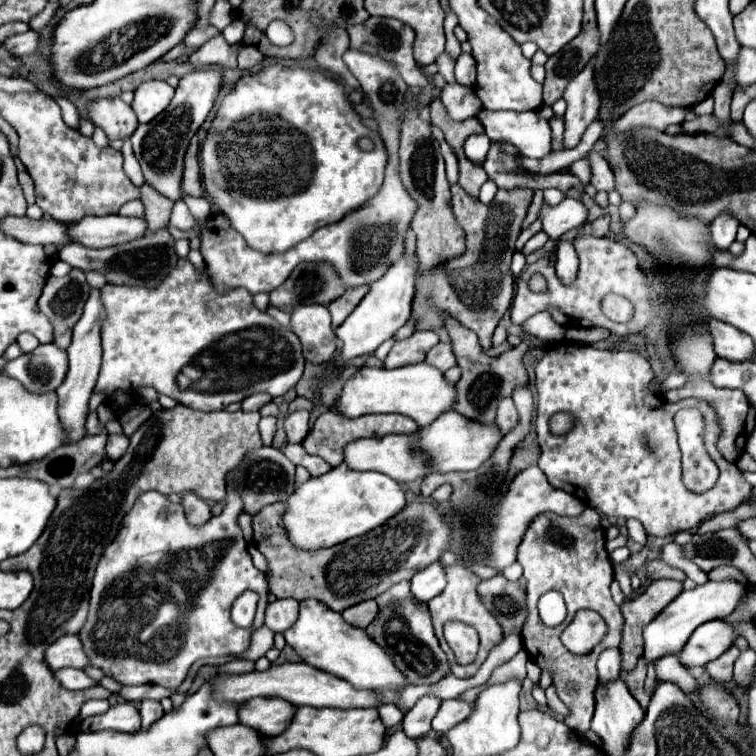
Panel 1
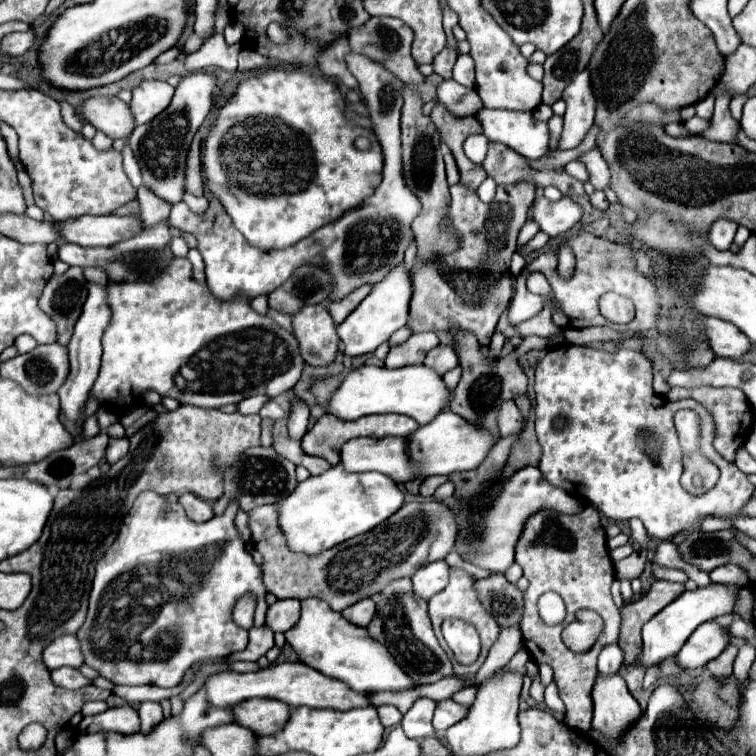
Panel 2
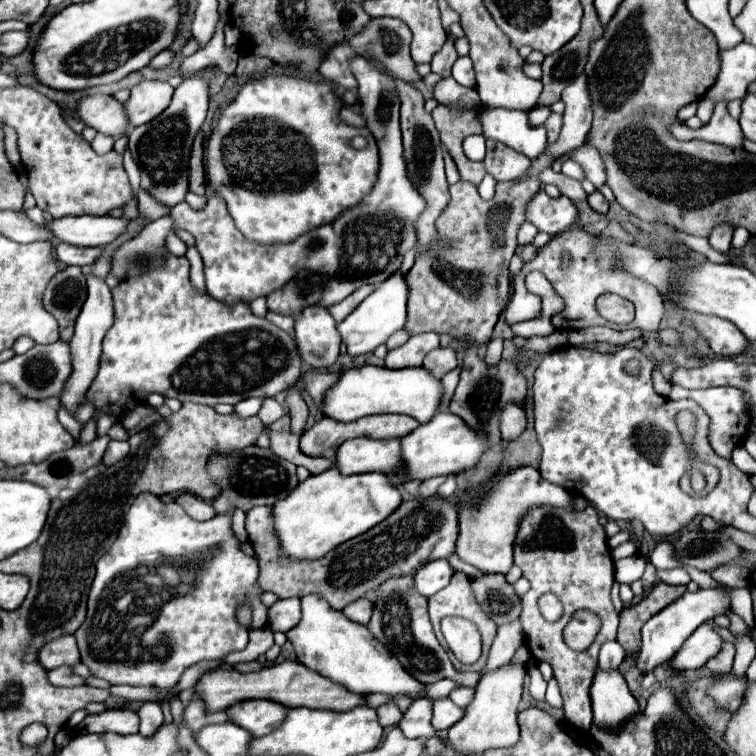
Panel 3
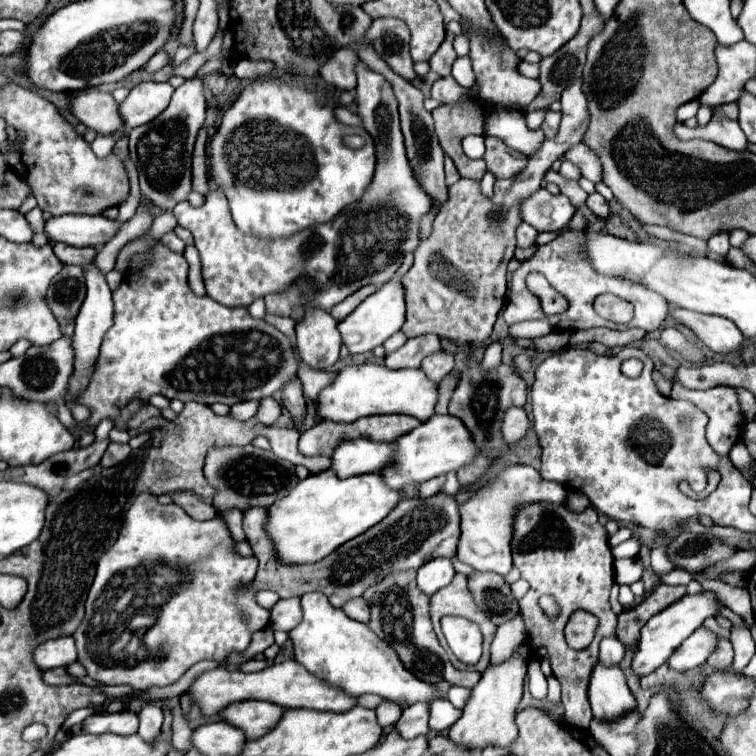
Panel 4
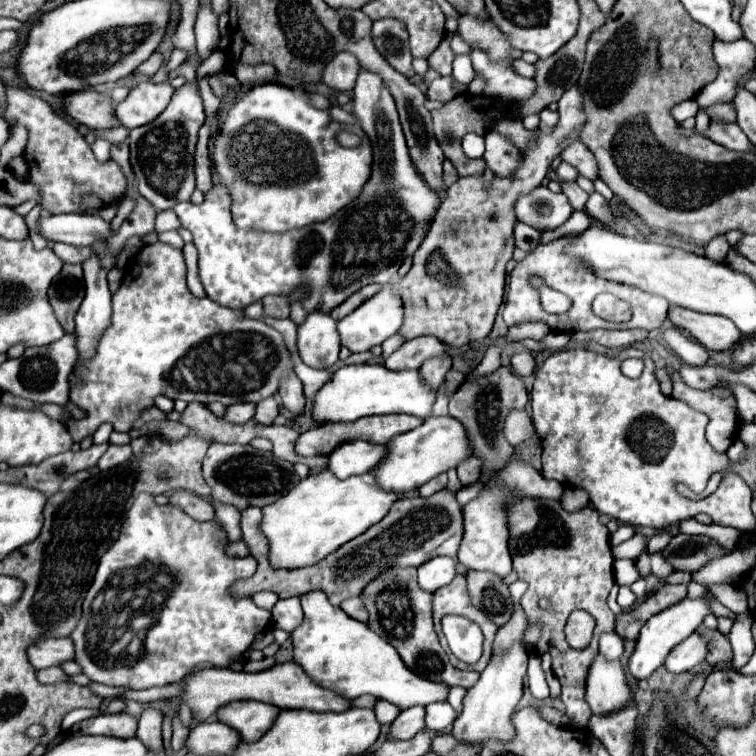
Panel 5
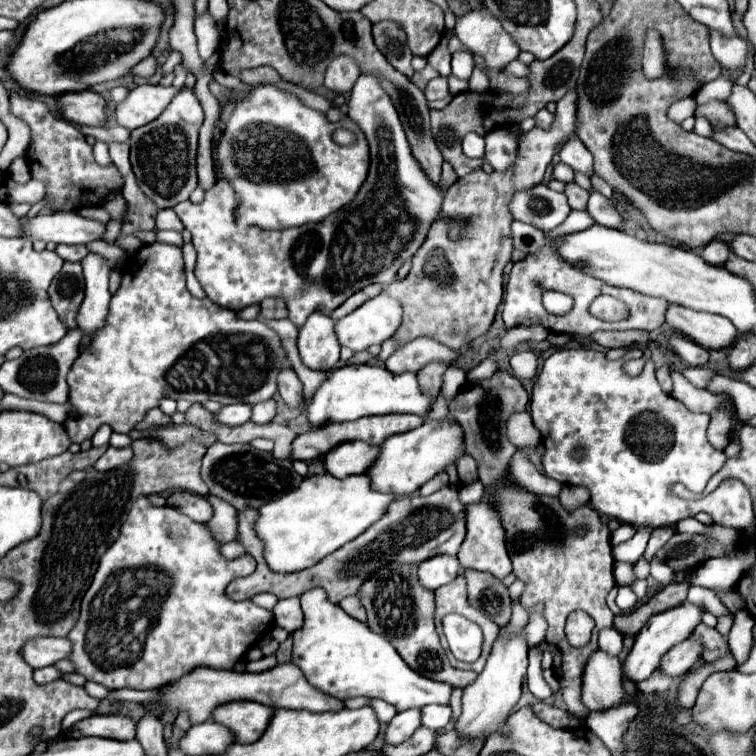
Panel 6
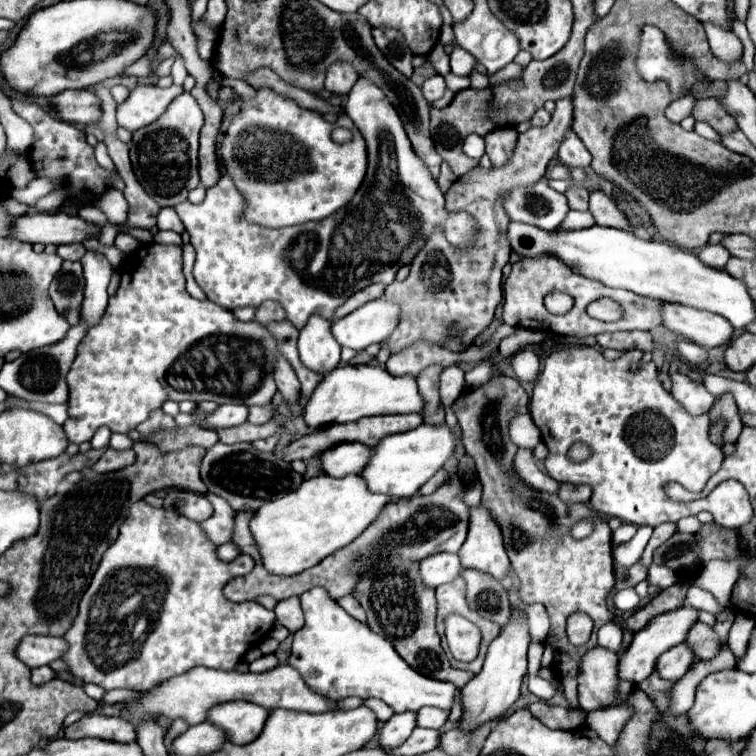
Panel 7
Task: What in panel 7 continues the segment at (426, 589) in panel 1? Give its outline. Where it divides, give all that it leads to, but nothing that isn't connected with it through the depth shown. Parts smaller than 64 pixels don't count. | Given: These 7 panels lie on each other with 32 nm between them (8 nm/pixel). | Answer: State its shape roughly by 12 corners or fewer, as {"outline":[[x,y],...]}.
{"outline":[[432,554],[420,562],[420,576],[432,588],[458,578],[458,554]]}

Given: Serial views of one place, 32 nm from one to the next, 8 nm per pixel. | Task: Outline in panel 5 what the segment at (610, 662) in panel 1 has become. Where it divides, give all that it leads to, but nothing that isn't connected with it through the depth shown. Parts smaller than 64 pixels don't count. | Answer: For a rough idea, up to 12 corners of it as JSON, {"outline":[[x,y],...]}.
{"outline":[[616,632],[600,636],[600,652],[618,660],[624,652],[622,638]]}

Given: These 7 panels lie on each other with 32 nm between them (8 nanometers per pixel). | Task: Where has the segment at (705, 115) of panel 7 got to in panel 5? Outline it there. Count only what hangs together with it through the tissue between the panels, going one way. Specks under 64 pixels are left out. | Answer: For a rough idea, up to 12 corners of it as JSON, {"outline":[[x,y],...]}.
{"outline":[[712,104],[706,114],[712,122],[734,122],[732,104]]}

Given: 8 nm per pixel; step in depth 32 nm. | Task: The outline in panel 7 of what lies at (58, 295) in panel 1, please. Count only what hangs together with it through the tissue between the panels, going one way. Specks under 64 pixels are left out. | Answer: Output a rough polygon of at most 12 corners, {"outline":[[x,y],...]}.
{"outline":[[64,262],[50,298],[70,324],[80,320],[84,276],[80,262]]}

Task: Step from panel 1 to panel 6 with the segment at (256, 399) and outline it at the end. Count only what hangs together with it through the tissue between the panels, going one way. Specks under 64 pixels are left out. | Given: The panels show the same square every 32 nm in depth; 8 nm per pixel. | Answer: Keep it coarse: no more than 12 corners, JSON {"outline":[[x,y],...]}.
{"outline":[[246,404],[222,406],[214,420],[218,424],[236,426],[250,418]]}

